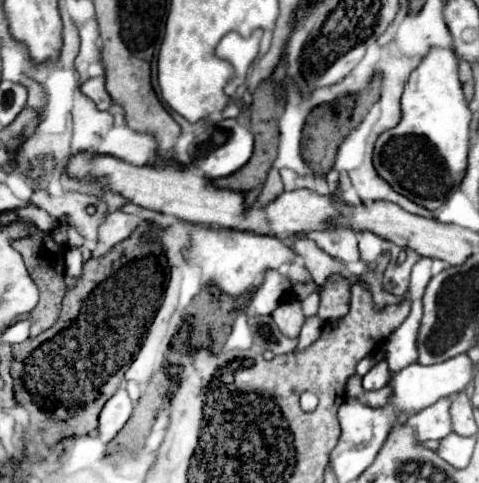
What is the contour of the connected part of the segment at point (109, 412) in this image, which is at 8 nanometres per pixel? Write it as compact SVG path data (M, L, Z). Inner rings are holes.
M117 391L103 407L99 417L99 437L101 441L109 443L129 421L133 413L133 401L125 391Z

